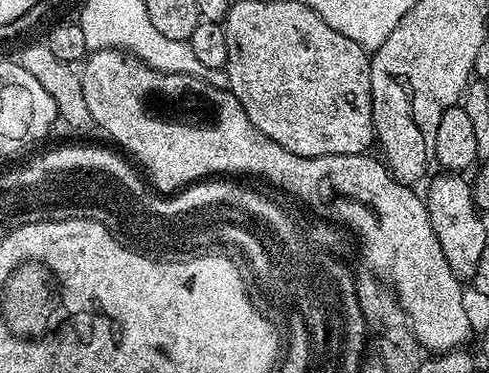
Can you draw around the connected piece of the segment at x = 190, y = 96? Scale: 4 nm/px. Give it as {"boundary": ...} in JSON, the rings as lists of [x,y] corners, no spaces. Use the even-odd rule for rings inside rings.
{"boundary":[[[104,47],[91,50],[81,64],[80,74],[90,123],[98,126],[104,134],[111,135],[127,151],[122,150],[145,172],[154,191],[174,193],[207,177],[259,175],[262,179],[270,179],[272,186],[295,195],[302,203],[314,198],[320,206],[335,211],[354,230],[355,237],[362,242],[362,255],[367,265],[380,278],[391,283],[389,286],[398,304],[406,310],[406,317],[423,349],[441,353],[467,346],[470,315],[462,300],[463,284],[452,273],[448,257],[444,257],[444,249],[440,249],[425,198],[419,192],[417,195],[413,186],[396,181],[381,158],[373,159],[370,153],[300,157],[276,145],[272,137],[260,133],[260,129],[252,125],[248,113],[244,113],[244,105],[240,105],[227,88],[208,85],[203,79],[191,75],[157,71],[121,49]]]}

